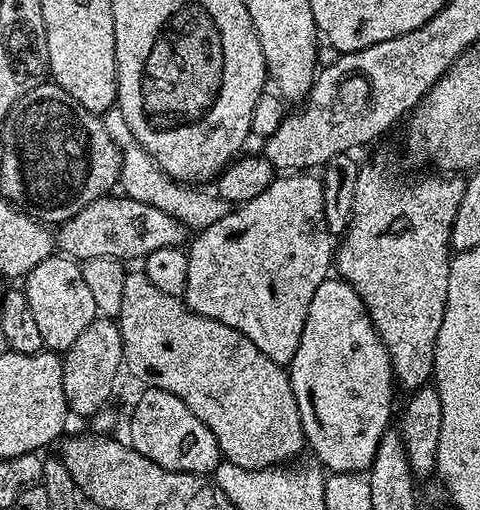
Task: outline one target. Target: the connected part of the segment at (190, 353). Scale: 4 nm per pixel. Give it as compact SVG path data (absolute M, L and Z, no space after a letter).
M143 271L126 272L123 279L123 307L116 322L121 328L121 360L127 373L129 369L135 380L142 381L142 386L167 391L183 399L183 403L187 403L192 413L209 428L211 435L215 435L222 458L228 464L244 469L271 469L296 462L300 458L297 456L306 452L305 432L288 372L267 359L267 355L263 355L263 351L259 351L259 347L255 347L247 335L215 319L192 313L181 297L172 297L167 295L167 291L159 291L159 287L155 287Z

